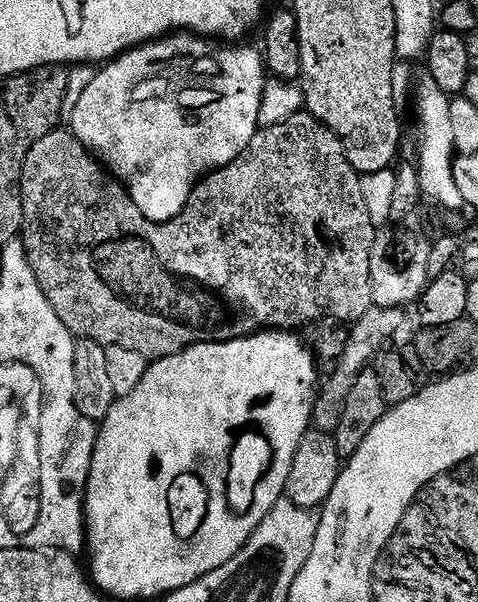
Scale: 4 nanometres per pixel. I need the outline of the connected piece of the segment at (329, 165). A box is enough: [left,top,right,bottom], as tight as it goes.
[21,110,377,362]

